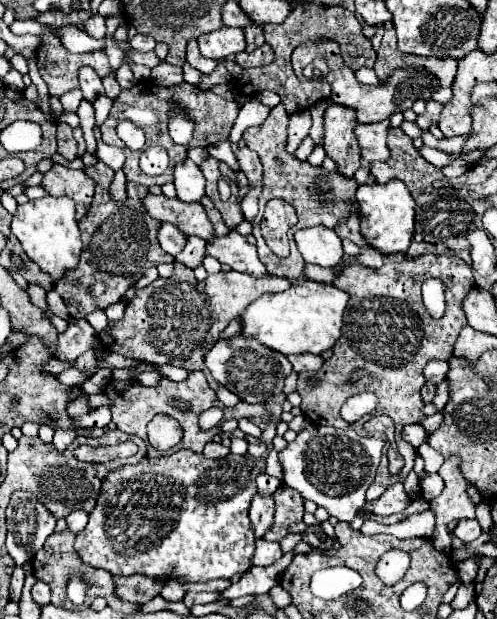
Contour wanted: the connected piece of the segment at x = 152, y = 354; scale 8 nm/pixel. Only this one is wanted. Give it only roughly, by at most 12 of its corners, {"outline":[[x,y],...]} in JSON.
{"outline":[[176,261],[138,289],[104,349],[204,371],[228,323],[288,277]]}

